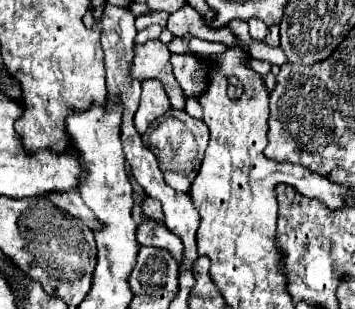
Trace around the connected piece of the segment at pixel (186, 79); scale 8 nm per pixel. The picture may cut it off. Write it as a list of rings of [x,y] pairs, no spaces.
[[[173,54],[173,74],[185,98],[201,98],[209,86],[209,60],[195,54]]]

